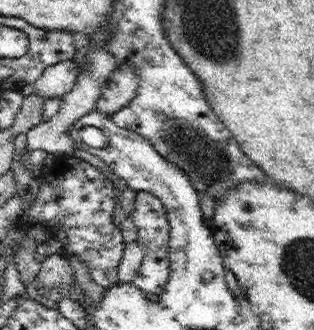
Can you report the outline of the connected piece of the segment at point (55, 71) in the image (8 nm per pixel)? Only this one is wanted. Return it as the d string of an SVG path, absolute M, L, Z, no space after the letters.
M68 59L44 69L40 78L33 82L33 88L44 100L62 98L72 90L78 75L76 64L72 59Z

